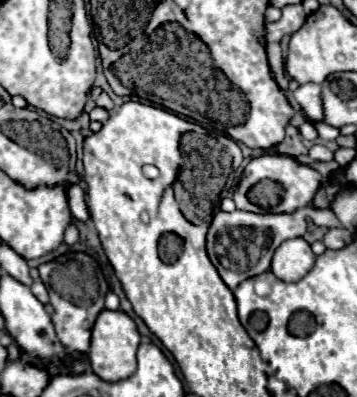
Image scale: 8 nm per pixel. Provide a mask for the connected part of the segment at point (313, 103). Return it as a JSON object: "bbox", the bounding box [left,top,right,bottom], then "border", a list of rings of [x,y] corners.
{"bbox":[292,84,322,122],"border":[[[302,84],[302,86],[298,86],[298,90],[292,92],[292,96],[296,98],[296,102],[302,106],[308,120],[312,120],[312,122],[322,120],[320,90],[322,90],[320,84]]]}

